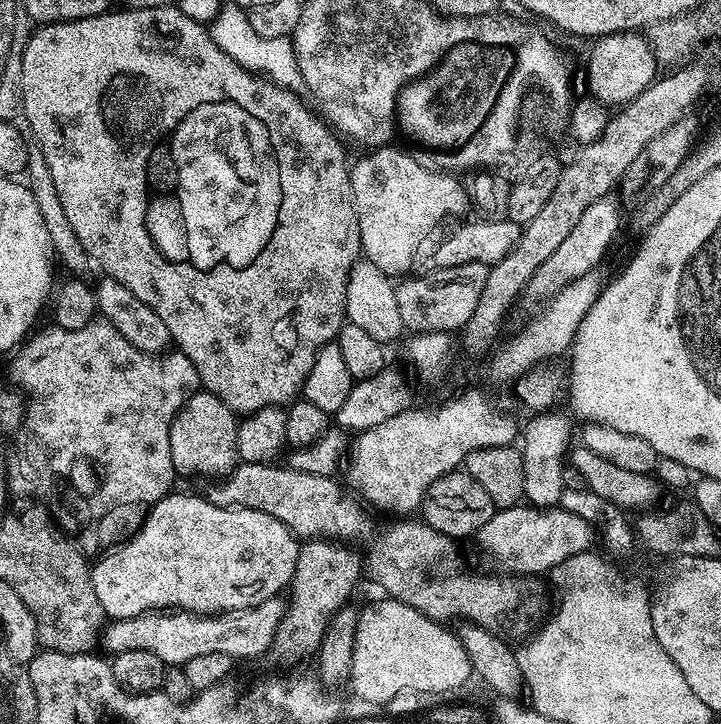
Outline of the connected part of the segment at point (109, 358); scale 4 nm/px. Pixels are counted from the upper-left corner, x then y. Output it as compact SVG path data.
M93 322L82 330L49 326L45 332L38 332L11 357L12 380L17 384L13 385L26 397L27 404L24 421L11 441L12 457L6 466L9 489L40 488L40 484L48 484L48 476L72 472L72 460L92 456L92 460L100 460L96 472L104 476L104 488L120 488L125 506L157 504L173 491L172 483L178 480L170 458L170 426L189 396L201 387L200 375L190 358L178 350L167 354L138 350L107 322Z

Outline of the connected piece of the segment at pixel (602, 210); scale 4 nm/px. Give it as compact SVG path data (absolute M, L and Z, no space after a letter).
M612 194L598 198L598 202L593 202L586 210L582 210L582 218L578 218L574 230L570 230L568 237L558 245L558 250L554 250L554 254L550 254L550 258L546 258L546 262L542 262L538 270L534 270L534 278L530 278L527 291L550 298L574 278L595 271L611 246L612 239L620 232L620 212L622 213L621 201Z

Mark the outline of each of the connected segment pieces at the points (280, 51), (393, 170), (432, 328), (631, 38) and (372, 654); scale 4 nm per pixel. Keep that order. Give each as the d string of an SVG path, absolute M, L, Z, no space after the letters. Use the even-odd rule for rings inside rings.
M234 2L221 3L220 13L212 20L210 31L216 45L244 68L263 74L267 79L286 88L296 90L304 88L304 79L296 61L296 48L291 39L262 38L262 34L257 34L254 26L250 26L247 11Z
M397 146L365 151L360 161L351 165L352 197L358 214L360 247L363 255L378 270L400 278L413 267L422 241L433 235L436 223L447 212L469 207L470 196L455 175L447 171L431 172L408 152ZM405 271L405 272L404 272ZM404 272L404 273L403 273Z
M466 262L466 266L450 266L437 272L409 275L401 279L396 284L396 297L404 329L412 334L459 333L466 322L470 322L470 314L474 314L474 309L478 306L478 297L486 287L488 270L489 265L482 262Z
M615 32L595 37L588 52L588 88L587 91L597 100L609 106L623 106L630 103L642 90L657 79L658 65L656 56L647 35L635 32Z
M380 598L373 604L359 609L356 617L356 633L352 646L352 671L350 685L364 700L372 704L387 705L387 702L401 690L413 688L439 694L451 688L460 688L473 675L472 663L455 631L447 632L445 625L437 620L426 618L414 606L403 604L401 600Z

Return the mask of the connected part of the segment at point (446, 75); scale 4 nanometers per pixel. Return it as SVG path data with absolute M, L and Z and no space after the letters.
M469 42L454 46L439 62L416 80L409 81L396 98L399 135L424 148L461 148L486 122L502 86L510 78L518 57L509 46Z

